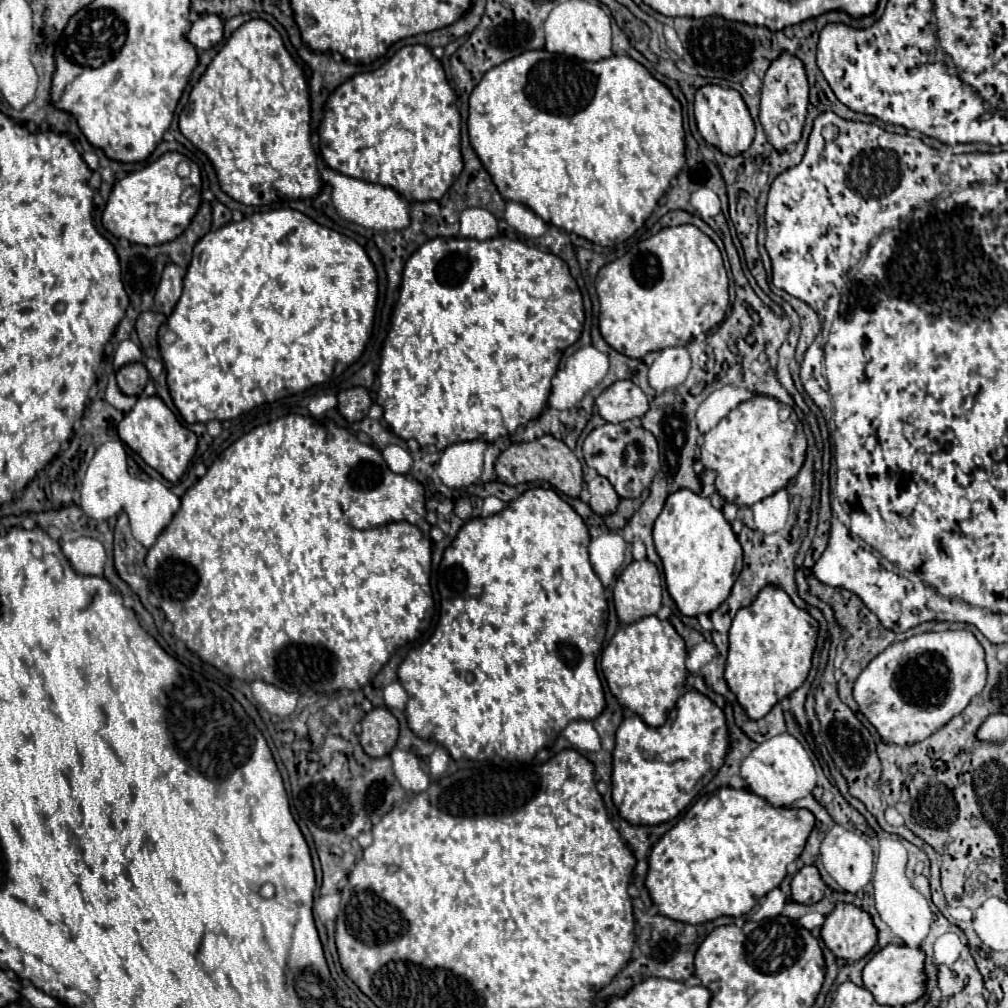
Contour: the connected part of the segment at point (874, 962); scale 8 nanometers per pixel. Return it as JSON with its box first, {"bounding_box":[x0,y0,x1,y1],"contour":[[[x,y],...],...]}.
{"bounding_box":[863,945,925,1007],"contour":[[[887,945],[877,951],[863,969],[863,983],[869,989],[879,1005],[903,1007],[919,999],[925,991],[925,973],[923,973],[925,953],[921,949],[911,949],[907,945]]]}

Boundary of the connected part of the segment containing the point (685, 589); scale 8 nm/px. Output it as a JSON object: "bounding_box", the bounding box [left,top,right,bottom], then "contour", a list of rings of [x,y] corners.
{"bounding_box":[653,489,743,615],"contour":[[[689,489],[669,495],[665,509],[655,521],[653,541],[663,563],[667,591],[683,615],[709,615],[729,597],[741,571],[743,551],[723,511],[715,509],[709,499]]]}

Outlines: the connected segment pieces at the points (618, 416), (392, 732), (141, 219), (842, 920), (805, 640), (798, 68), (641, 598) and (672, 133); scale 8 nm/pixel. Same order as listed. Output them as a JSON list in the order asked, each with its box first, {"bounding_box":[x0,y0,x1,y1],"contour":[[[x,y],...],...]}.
[{"bounding_box":[595,381,649,423],"contour":[[[615,381],[595,399],[595,405],[607,423],[639,419],[649,411],[647,395],[633,381]]]},{"bounding_box":[361,707,399,757],"contour":[[[385,707],[371,709],[361,721],[361,747],[369,757],[385,757],[395,747],[399,723]]]},{"bounding_box":[103,153,201,245],"contour":[[[165,153],[145,169],[117,181],[103,211],[103,227],[115,237],[125,237],[127,241],[139,245],[161,245],[179,237],[187,229],[199,207],[199,199],[193,197],[189,199],[189,203],[183,203],[181,193],[187,187],[201,185],[199,167],[195,163],[191,163],[191,175],[187,179],[177,175],[177,165],[181,161],[185,161],[181,153]]]},{"bounding_box":[821,903,877,961],"contour":[[[837,903],[825,917],[821,939],[835,957],[859,961],[875,947],[877,929],[863,909],[851,903]]]},{"bounding_box":[725,587,817,719],"contour":[[[777,587],[761,589],[751,605],[737,611],[729,629],[725,681],[749,719],[763,719],[775,703],[803,685],[811,669],[817,629],[817,621],[807,611],[797,609],[789,595]]]},{"bounding_box":[759,53,809,153],"contour":[[[783,53],[777,61],[773,61],[773,65],[767,69],[767,73],[763,77],[761,113],[759,113],[763,131],[769,139],[769,143],[779,153],[787,151],[789,145],[793,145],[801,139],[801,131],[803,131],[803,123],[805,123],[805,115],[807,115],[807,103],[809,103],[809,85],[807,85],[805,69],[803,69],[801,61],[797,61],[797,57]]]},{"bounding_box":[613,559,661,625],"contour":[[[647,559],[633,561],[613,587],[613,603],[623,625],[655,615],[661,609],[661,575],[657,567]]]},{"bounding_box":[467,49,685,247],"contour":[[[545,49],[521,53],[521,57],[513,57],[513,61],[505,61],[505,65],[497,65],[497,69],[485,73],[481,85],[477,85],[477,89],[473,89],[471,93],[467,125],[469,125],[469,139],[477,157],[481,159],[483,167],[491,175],[499,193],[507,201],[523,203],[529,209],[533,209],[545,223],[555,225],[567,233],[585,237],[591,243],[603,247],[613,247],[629,239],[647,221],[659,197],[667,191],[671,179],[677,177],[677,173],[685,165],[685,135],[683,135],[683,115],[679,101],[671,95],[671,91],[663,83],[653,79],[643,65],[639,65],[627,55],[613,55],[609,59],[589,63],[589,61],[567,59],[563,55],[553,55]]]}]

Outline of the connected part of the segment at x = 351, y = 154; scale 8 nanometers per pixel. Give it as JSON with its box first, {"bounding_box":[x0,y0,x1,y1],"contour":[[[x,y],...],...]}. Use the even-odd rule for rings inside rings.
{"bounding_box":[319,45,463,201],"contour":[[[405,45],[387,63],[339,85],[327,99],[319,125],[319,151],[325,163],[343,175],[393,187],[405,201],[441,199],[463,169],[459,151],[459,111],[441,63],[425,45]]]}

